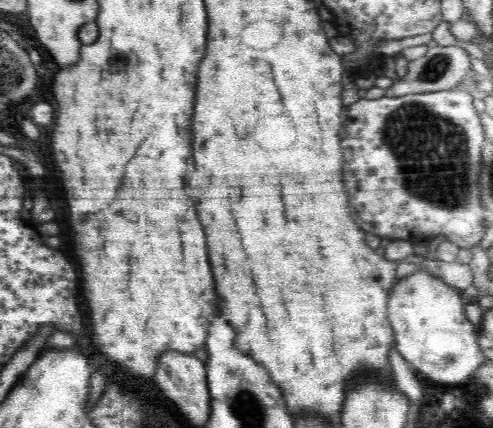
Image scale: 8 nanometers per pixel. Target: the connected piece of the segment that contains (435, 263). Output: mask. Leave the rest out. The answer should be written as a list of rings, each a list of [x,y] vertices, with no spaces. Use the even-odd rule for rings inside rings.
[[[426,259],[419,264],[419,267],[421,268],[420,270],[440,277],[451,287],[460,291],[465,291],[466,288],[472,286],[472,269],[468,264],[458,261],[444,262],[439,259]]]

